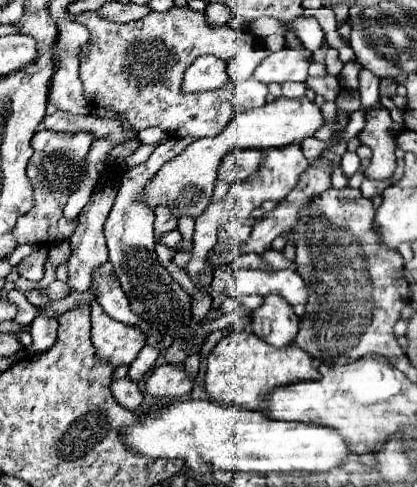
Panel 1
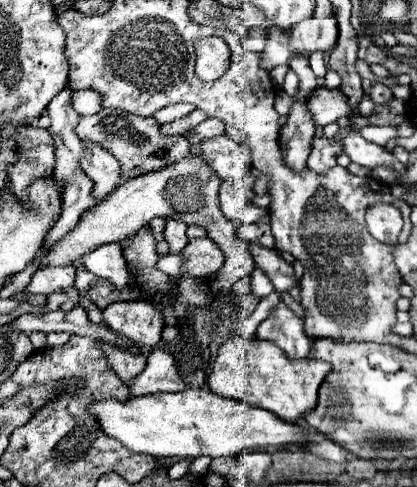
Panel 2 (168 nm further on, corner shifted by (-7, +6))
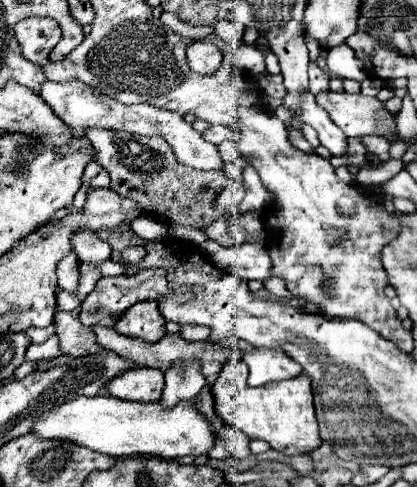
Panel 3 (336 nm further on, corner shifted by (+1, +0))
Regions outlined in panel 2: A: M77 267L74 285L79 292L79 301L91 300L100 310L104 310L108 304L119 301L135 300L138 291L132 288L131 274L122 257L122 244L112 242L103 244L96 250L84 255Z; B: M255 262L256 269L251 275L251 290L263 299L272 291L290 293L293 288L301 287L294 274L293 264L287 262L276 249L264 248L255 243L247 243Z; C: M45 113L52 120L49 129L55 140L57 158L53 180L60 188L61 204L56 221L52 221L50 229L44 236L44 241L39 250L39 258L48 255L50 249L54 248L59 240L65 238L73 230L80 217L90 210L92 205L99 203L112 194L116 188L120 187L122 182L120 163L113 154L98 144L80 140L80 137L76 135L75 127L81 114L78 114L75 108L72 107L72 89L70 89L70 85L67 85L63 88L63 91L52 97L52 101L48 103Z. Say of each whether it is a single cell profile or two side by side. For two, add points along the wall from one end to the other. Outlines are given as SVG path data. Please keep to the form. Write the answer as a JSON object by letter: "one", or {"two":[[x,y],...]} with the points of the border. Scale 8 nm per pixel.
{"A":{"two":[[79,265],[84,266],[95,275],[104,277],[118,291],[131,288]]},"B":{"two":[[256,268],[259,267],[264,272],[275,289]]},"C":{"two":[[83,141],[86,153],[80,160],[80,167],[92,182],[91,193],[96,202]]}}

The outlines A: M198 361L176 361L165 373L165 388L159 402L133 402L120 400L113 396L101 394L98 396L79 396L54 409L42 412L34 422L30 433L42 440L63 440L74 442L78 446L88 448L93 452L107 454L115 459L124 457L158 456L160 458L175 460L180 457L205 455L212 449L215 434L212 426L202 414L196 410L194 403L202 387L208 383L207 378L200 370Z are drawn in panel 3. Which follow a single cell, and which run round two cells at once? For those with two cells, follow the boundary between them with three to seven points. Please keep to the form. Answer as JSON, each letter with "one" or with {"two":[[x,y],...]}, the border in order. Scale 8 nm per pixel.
{"A":{"two":[[159,401],[167,408],[177,401],[194,401]]}}

